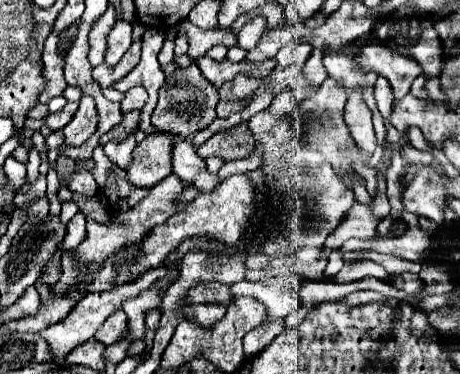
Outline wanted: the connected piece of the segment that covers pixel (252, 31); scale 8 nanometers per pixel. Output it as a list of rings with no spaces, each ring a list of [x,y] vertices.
[[[257,16],[257,18],[253,18],[249,24],[245,24],[243,26],[243,30],[239,32],[239,36],[237,36],[237,44],[245,50],[245,52],[249,52],[249,50],[253,50],[255,46],[257,46],[257,40],[261,40],[261,34],[263,34],[263,26],[265,26],[267,22],[265,22],[265,18],[263,16]]]

